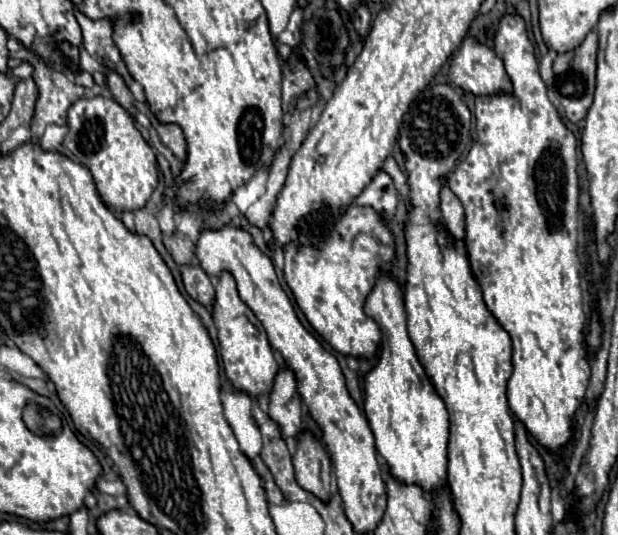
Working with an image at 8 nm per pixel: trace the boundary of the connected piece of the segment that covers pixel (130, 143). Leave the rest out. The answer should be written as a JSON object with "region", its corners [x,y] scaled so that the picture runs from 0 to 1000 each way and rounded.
{"region":[[[152,179],[113,198],[107,236],[110,250],[104,254],[104,277],[117,299],[133,303],[149,321],[155,355],[168,381],[184,396],[233,389],[256,348],[256,303],[249,280],[217,236],[214,217],[191,191]]]}

